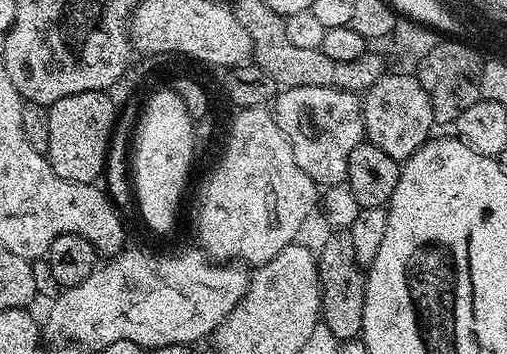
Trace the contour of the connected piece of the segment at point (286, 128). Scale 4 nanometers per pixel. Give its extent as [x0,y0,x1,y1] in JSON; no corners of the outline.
[275,86,365,186]

